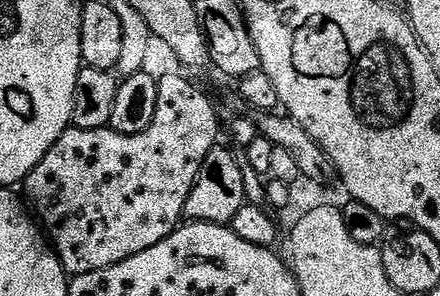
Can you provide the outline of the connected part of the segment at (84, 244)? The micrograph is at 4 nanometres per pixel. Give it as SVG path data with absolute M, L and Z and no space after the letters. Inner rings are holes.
M162 76L158 81L158 86L159 102L156 105L156 116L143 133L125 136L114 132L109 126L96 130L84 130L71 126L59 138L56 146L52 146L52 150L48 150L48 154L44 154L40 166L36 166L36 170L32 170L32 174L24 181L24 189L26 188L27 194L30 195L29 203L32 208L32 203L34 203L33 211L36 216L36 211L38 211L37 219L40 221L41 227L48 233L49 239L56 249L56 255L62 261L62 267L71 277L88 274L92 270L104 270L104 266L116 266L116 262L124 262L124 258L132 258L132 254L140 254L140 250L148 250L152 246L156 246L156 242L171 236L175 228L183 223L188 194L192 194L192 186L198 181L198 175L208 154L219 143L218 112L214 109L213 102L186 76Z

